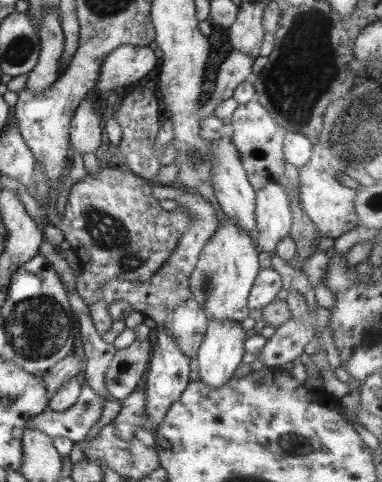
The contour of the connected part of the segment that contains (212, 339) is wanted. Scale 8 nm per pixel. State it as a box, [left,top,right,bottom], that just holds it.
[198,321,246,387]

